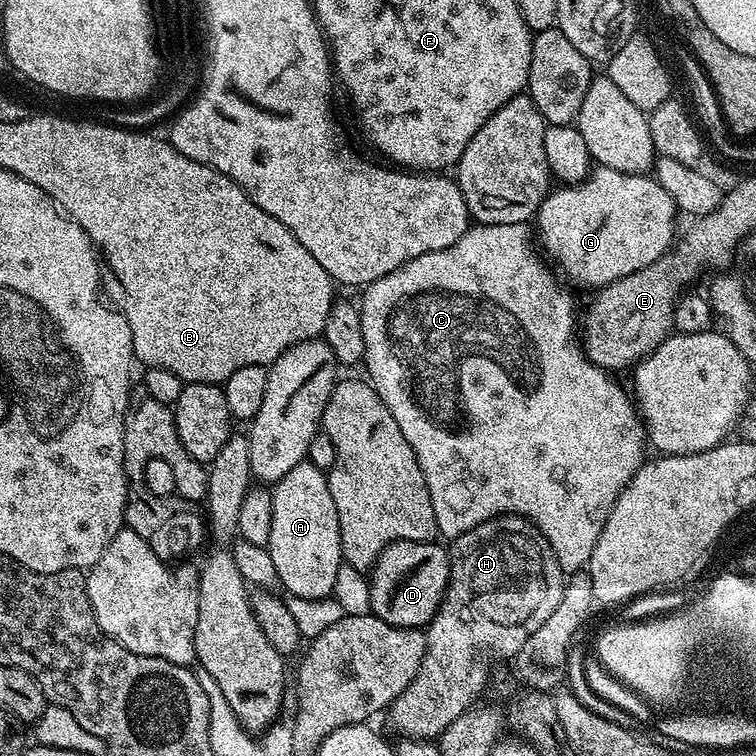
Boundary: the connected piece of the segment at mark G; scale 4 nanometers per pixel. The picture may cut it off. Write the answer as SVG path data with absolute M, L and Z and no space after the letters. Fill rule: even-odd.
M596 166L580 183L557 189L557 192L556 189L549 191L544 197L540 211L534 217L534 228L536 224L539 247L560 263L561 270L574 283L589 284L592 290L599 290L626 274L634 274L634 270L642 270L642 266L650 266L673 247L678 209L670 194L666 194L651 175L626 174Z

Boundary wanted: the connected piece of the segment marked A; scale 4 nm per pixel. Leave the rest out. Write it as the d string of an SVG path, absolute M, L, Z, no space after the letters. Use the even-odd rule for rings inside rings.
M310 463L299 464L276 481L271 494L272 517L266 547L274 560L279 583L288 596L329 599L333 595L342 557L338 510L334 510L334 498L330 498L326 473Z

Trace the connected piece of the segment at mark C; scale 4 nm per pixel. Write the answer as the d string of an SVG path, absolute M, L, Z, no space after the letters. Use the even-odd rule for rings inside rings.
M473 223L466 234L454 242L454 246L446 246L446 250L434 250L430 254L418 254L418 258L410 258L410 262L398 266L398 270L390 270L390 274L367 285L363 289L364 297L358 300L364 343L362 364L368 367L368 383L378 398L382 398L386 410L394 414L398 430L402 430L406 442L410 442L418 458L418 466L430 490L437 533L441 537L455 538L482 522L493 520L495 516L524 516L546 538L554 550L554 558L558 558L560 569L565 574L571 574L587 565L614 502L632 481L641 464L645 463L646 433L629 389L625 385L623 388L611 371L605 371L584 355L578 339L576 304L571 294L552 277L551 270L540 261L541 253L534 247L534 236L530 228L528 233L528 228L527 223Z

